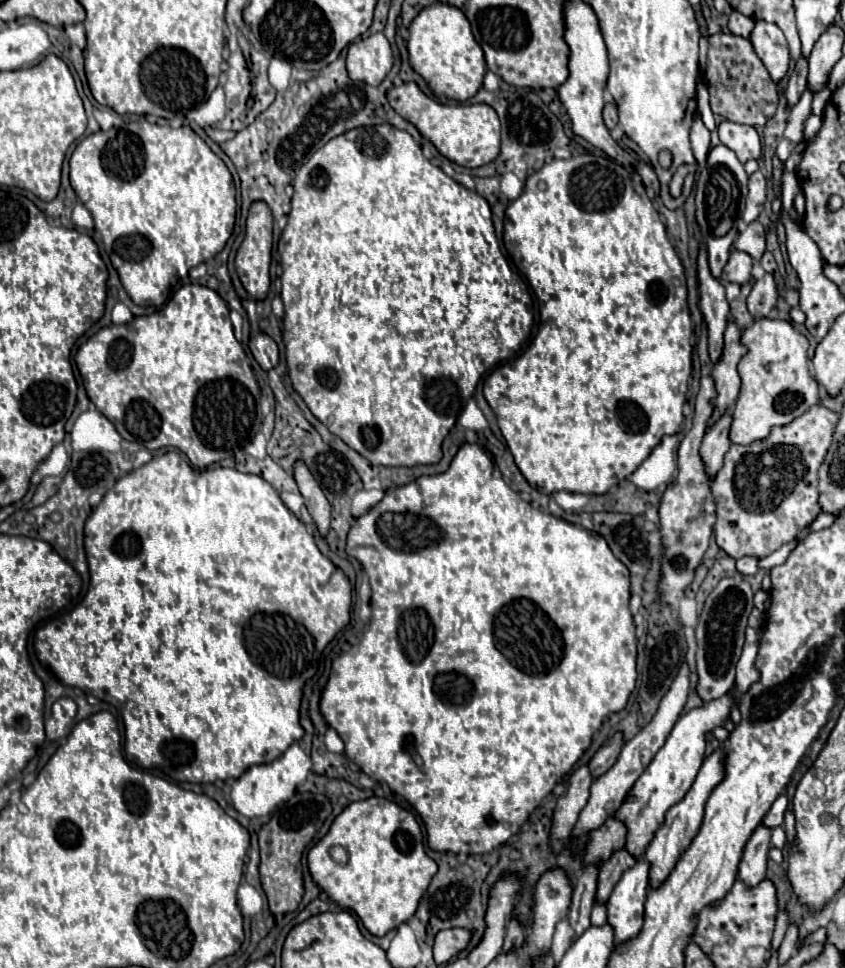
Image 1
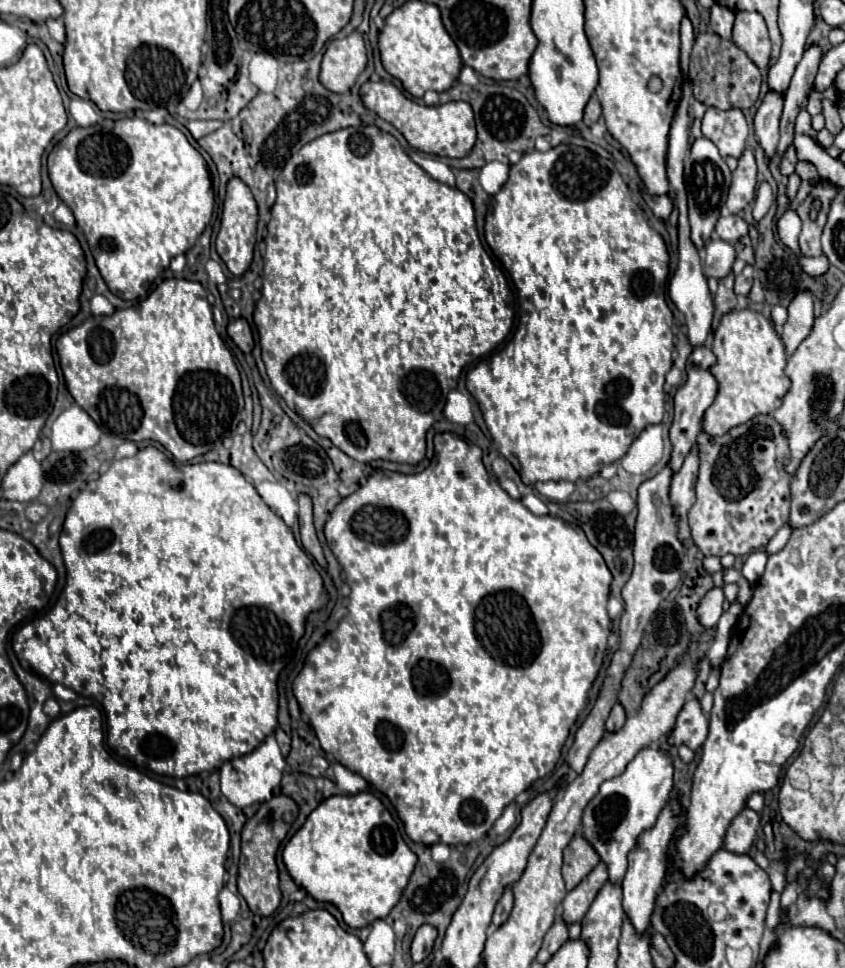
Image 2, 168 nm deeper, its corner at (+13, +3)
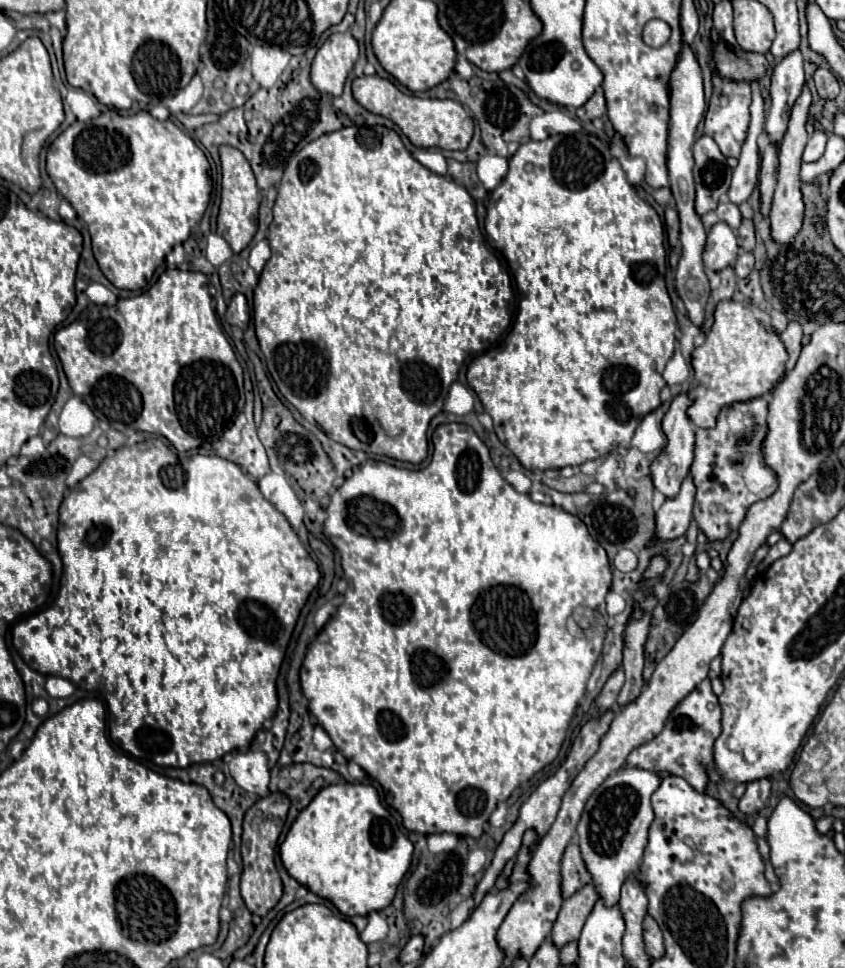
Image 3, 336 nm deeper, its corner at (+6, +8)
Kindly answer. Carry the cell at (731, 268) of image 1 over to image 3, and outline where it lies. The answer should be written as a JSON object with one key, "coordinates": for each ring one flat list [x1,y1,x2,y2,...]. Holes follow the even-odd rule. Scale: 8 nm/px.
{"coordinates":[[717,222,713,224,709,236,707,236,707,244,705,244,705,252,703,252,703,262,709,270,723,270,725,266,731,266,735,262,739,254,739,244,737,238,733,234,733,230,729,228,729,224,725,222]]}

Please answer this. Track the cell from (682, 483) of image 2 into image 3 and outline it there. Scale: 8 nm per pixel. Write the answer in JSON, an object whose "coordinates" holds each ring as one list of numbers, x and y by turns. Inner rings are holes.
{"coordinates":[[685,478,679,496,673,500,665,500,665,504,655,512,655,538,675,540,683,536,691,522,693,500,695,484,691,478]]}

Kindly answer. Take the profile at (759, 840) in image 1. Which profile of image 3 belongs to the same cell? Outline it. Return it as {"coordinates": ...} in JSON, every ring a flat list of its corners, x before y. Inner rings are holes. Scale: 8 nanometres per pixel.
{"coordinates":[[769,778,749,782,747,788,745,788,743,798,739,800,739,810,745,812,745,814,759,812,769,798,769,790,771,790,771,780]]}

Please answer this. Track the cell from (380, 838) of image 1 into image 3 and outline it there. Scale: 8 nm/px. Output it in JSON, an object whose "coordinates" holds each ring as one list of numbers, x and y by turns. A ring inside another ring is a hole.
{"coordinates":[[339,782,329,784,315,794,307,808,299,812,283,844,279,846,279,856,289,872,299,884,307,886,313,894,327,898,345,916,367,916,373,910,387,908,397,892,397,886,411,866,413,844,397,828,397,822,381,804,377,790,371,784,361,782]]}

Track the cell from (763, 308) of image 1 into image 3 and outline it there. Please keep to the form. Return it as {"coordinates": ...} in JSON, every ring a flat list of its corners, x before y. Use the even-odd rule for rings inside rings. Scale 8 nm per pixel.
{"coordinates":[[741,252,739,258,737,258,737,262,735,262,735,266,733,266,733,270,735,270,735,274,739,278,749,276,749,272,753,270,753,254,751,252]]}

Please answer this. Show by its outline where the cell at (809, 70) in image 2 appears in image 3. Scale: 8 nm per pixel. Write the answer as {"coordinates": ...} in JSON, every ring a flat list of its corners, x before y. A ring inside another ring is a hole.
{"coordinates":[[805,86,799,100,795,102,793,110,791,110,791,120,789,120,789,128,787,128,787,134,781,142,781,148,779,148,779,178,777,178,777,190,775,190,775,198,773,198,773,210,771,210,771,238,785,246,785,244,791,244,795,240,795,236,799,234,801,230,801,224,803,224,803,212,805,212,805,206,803,206,803,194,801,194,801,180,799,180,799,166,801,166,801,154,803,154,803,148,807,144,807,130,805,130,805,122,807,122,807,108,811,104,811,92,809,88]]}

